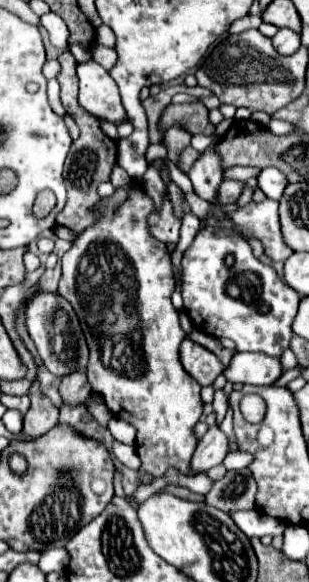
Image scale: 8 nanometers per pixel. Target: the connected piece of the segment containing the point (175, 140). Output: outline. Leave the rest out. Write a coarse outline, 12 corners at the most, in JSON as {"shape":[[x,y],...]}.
{"shape":[[180,124],[168,128],[164,144],[176,162],[192,136]]}

